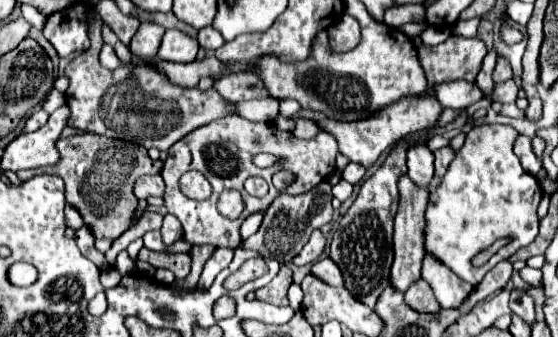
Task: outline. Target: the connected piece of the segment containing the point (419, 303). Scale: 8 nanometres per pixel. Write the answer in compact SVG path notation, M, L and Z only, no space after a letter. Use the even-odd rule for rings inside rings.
M422 278L406 290L404 298L406 298L408 306L412 306L414 310L420 310L420 312L436 312L440 308L440 304L436 302L436 298L432 294L432 288Z

